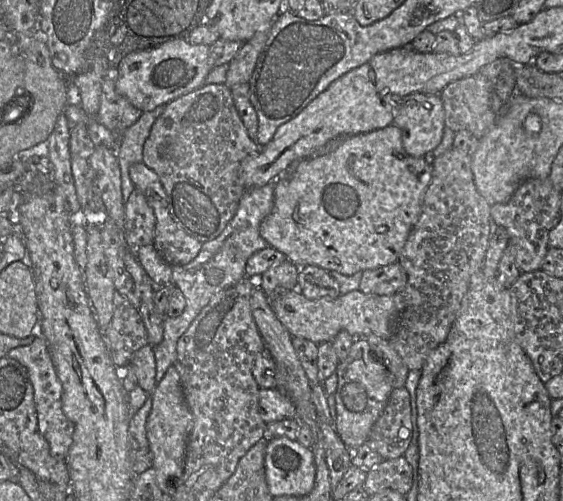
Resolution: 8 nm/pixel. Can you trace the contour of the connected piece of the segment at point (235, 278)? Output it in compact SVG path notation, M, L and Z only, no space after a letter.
M274 184L247 189L239 201L237 211L222 233L215 239L202 243L199 254L187 265L172 266L172 280L186 299L186 307L176 318L164 317L163 340L158 345L152 345L156 360L156 378L158 385L167 369L174 365L177 359L177 343L179 338L188 330L200 311L220 291L236 284L246 276L247 260L257 251L269 246L260 236L261 222L271 213L274 205Z

